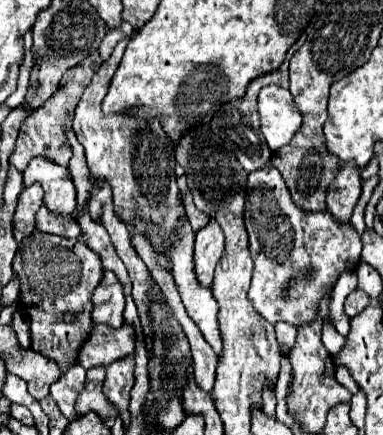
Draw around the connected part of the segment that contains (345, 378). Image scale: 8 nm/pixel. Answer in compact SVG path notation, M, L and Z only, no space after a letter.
M337 366L337 380L339 380L351 394L355 394L355 392L359 390L359 386L355 384L355 380L351 378L351 374L349 374L349 370L347 370L345 366Z

